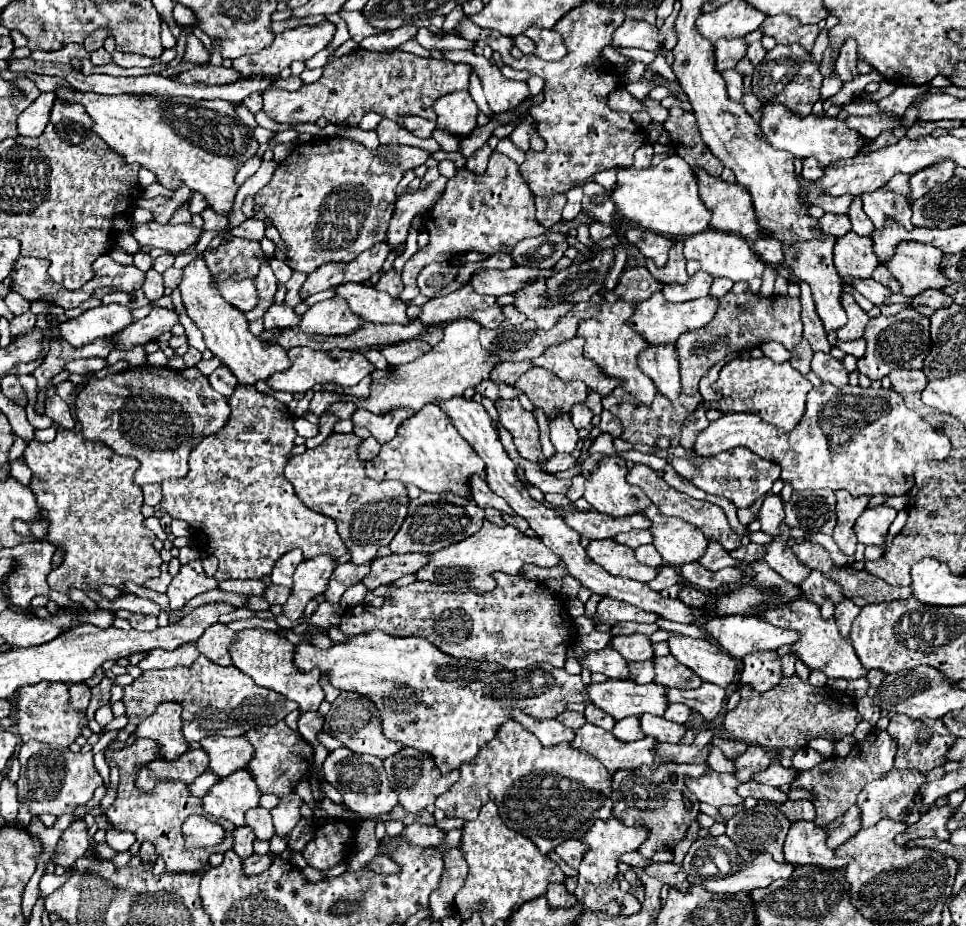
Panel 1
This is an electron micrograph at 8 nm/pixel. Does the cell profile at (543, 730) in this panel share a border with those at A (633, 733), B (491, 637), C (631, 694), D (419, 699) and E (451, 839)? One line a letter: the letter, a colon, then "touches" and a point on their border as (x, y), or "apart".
A: apart
B: apart
C: apart
D: touches (530, 714)
E: apart

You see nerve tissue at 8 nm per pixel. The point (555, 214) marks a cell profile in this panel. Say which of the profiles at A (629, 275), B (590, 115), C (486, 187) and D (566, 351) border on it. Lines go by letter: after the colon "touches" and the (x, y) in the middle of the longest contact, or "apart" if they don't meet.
A: apart
B: touches (550, 194)
C: touches (535, 215)
D: apart

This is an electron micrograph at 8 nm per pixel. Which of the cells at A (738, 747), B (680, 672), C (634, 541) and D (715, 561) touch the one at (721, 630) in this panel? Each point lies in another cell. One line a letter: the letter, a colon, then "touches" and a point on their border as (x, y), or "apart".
A: apart
B: apart
C: apart
D: apart

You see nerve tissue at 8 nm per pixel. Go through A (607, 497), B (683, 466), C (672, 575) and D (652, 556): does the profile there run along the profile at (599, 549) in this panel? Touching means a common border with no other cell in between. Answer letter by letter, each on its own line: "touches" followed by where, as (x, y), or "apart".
A: apart
B: apart
C: touches (655, 577)
D: touches (642, 562)

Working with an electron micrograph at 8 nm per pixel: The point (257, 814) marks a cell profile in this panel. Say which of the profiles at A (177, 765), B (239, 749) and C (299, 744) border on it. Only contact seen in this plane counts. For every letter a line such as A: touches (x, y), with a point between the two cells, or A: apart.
A: apart
B: apart
C: touches (272, 822)

